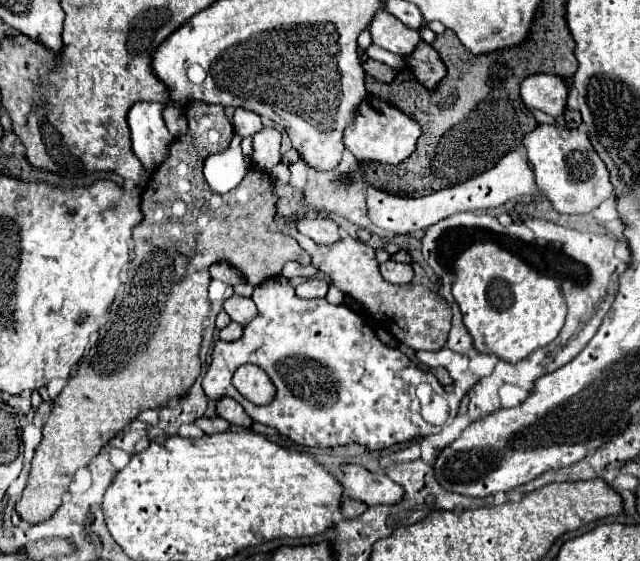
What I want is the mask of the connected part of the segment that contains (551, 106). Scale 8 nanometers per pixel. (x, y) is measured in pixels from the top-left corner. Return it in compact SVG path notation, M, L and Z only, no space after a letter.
M533 74L521 82L521 98L529 108L537 108L553 118L561 118L567 108L569 88L561 76Z

